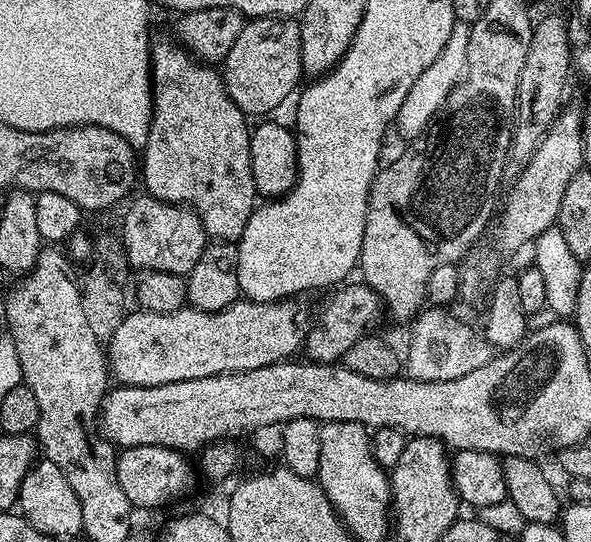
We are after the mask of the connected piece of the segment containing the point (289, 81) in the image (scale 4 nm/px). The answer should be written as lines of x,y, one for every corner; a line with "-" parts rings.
293,16
255,18
246,21
245,27
239,32
239,40
235,40
235,44
231,44
231,52
227,52
223,63
223,77
225,79
225,90
245,115
272,115
275,106
282,103
289,92
298,89
299,83
297,81
303,78
300,21

